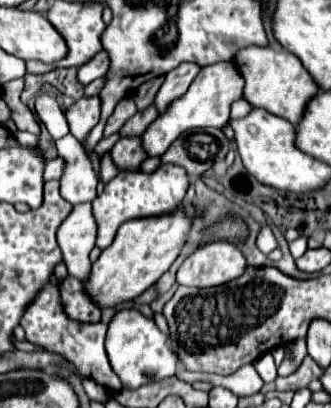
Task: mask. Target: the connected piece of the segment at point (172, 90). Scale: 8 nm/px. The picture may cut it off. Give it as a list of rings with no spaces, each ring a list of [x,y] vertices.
[[[183,63],[181,67],[177,67],[175,71],[171,71],[165,77],[165,81],[155,97],[155,107],[157,107],[159,115],[163,115],[167,111],[167,107],[169,107],[169,103],[173,103],[173,99],[179,99],[189,89],[189,85],[197,77],[199,69],[201,67],[197,67],[195,63]]]

